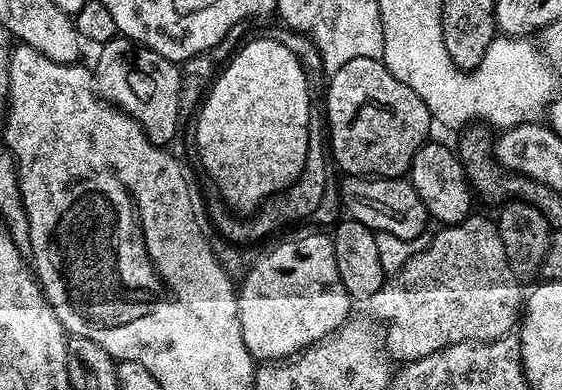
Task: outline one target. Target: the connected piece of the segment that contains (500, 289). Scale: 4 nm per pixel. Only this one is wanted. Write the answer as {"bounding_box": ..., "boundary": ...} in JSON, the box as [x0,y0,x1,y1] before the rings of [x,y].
{"bounding_box":[369,213,525,361],"boundary":[[[475,213],[461,223],[447,225],[439,230],[443,231],[437,232],[432,237],[431,244],[420,249],[401,270],[392,274],[384,282],[381,290],[369,301],[369,307],[371,307],[372,311],[370,311],[370,314],[385,328],[387,354],[392,360],[403,359],[399,361],[410,361],[412,359],[420,359],[421,357],[429,357],[429,353],[437,353],[449,345],[457,345],[458,343],[492,343],[494,339],[502,339],[503,336],[512,334],[520,322],[521,308],[525,303],[525,295],[524,292],[519,292],[521,284],[509,269],[509,261],[505,257],[505,245],[501,245],[498,226],[492,220],[490,223],[489,220],[482,219],[478,213]]]}

